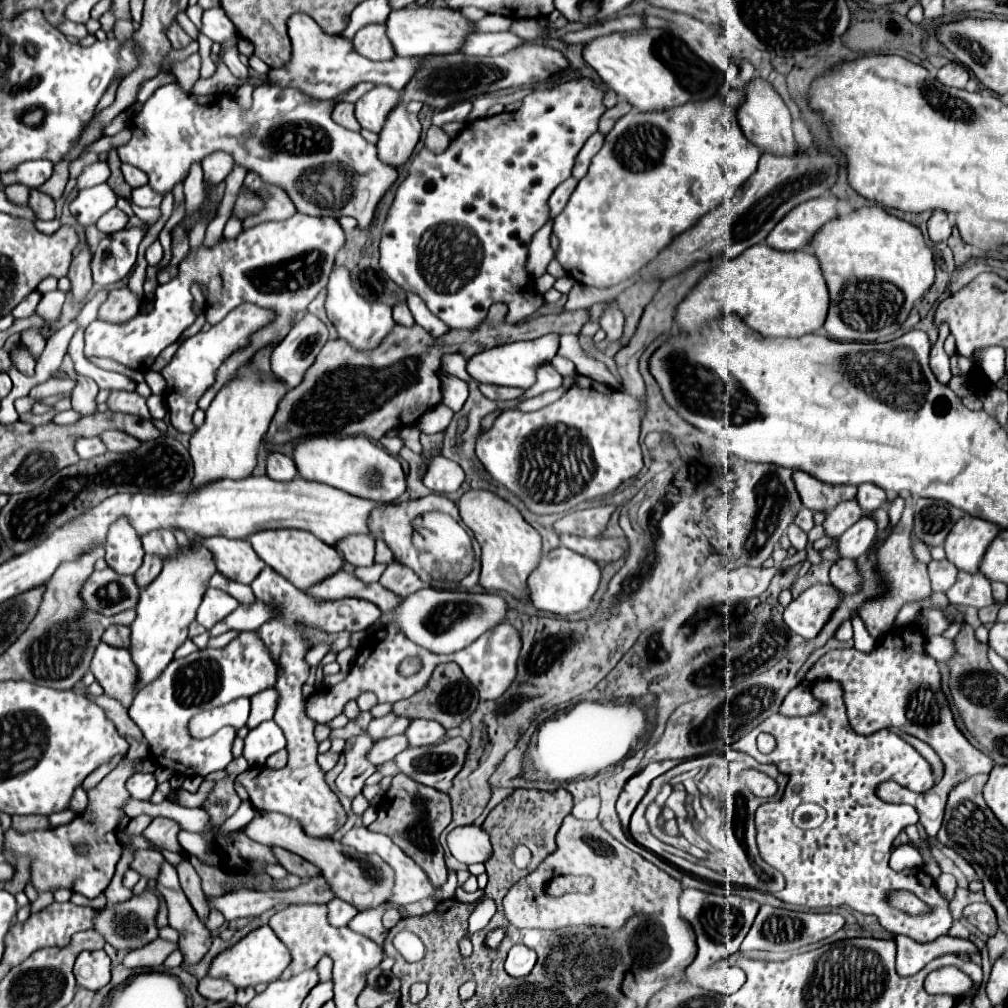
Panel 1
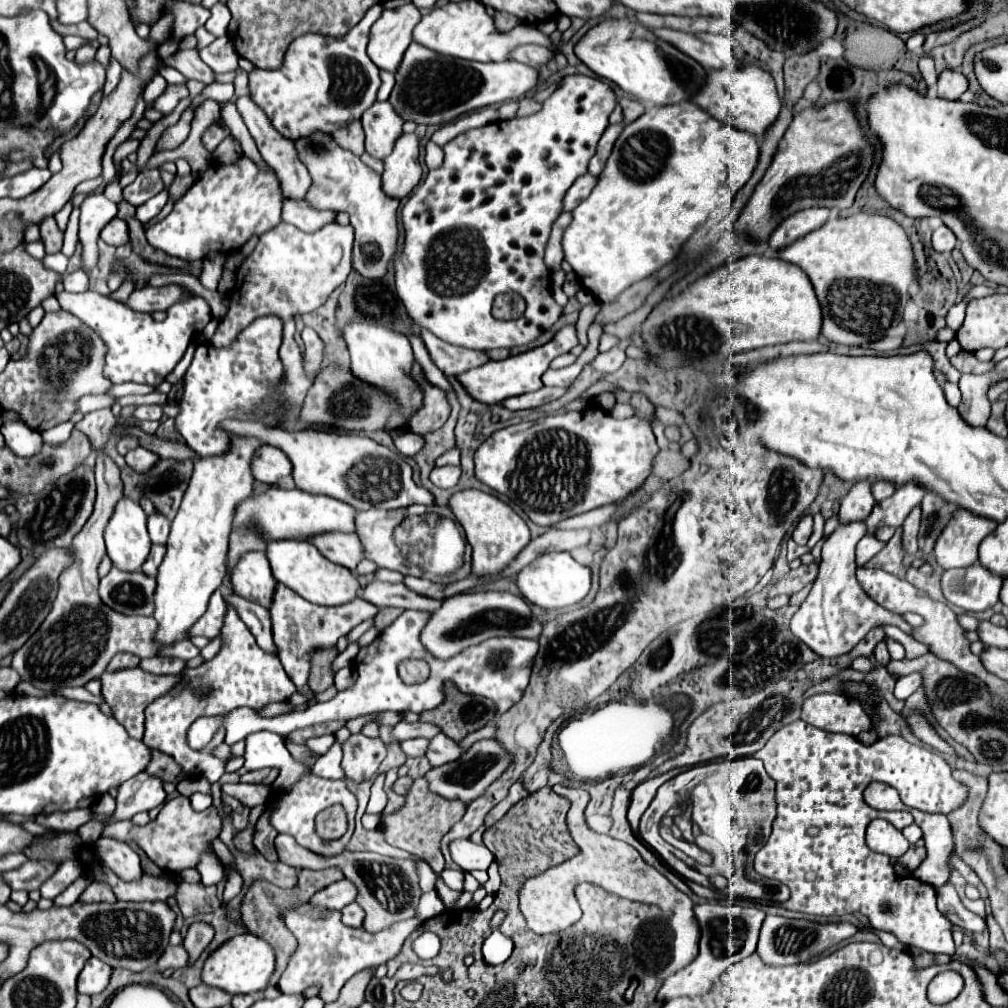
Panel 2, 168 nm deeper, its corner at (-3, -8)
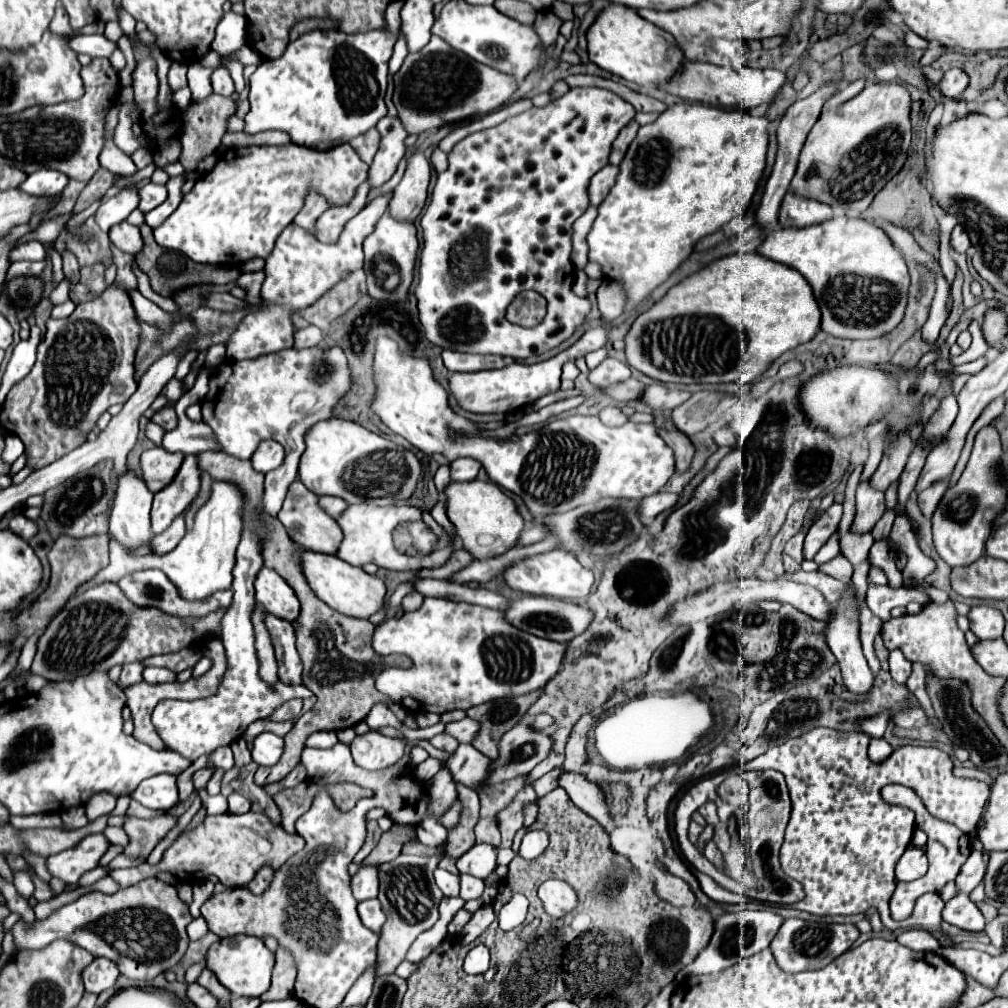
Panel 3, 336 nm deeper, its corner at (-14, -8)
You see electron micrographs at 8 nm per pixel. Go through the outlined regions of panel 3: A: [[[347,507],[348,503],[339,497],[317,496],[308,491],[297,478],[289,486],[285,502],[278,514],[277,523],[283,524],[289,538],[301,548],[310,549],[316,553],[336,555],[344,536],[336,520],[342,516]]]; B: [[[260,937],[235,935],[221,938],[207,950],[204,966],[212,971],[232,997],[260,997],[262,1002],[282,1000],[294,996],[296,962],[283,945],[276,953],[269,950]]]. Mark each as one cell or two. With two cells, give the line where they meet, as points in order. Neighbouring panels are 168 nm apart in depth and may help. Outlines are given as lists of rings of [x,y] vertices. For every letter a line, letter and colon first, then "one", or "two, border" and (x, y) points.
A: two, border (318, 496), (318, 506), (336, 519)
B: two, border (276, 953), (274, 965), (271, 969), (271, 982), (267, 990), (259, 996)

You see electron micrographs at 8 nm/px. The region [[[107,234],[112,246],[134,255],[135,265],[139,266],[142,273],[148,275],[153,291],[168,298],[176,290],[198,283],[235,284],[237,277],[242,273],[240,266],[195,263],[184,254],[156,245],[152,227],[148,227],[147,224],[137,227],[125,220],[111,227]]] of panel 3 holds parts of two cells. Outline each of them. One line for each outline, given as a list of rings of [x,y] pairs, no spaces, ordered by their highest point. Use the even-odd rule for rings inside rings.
[[[127,220],[111,227],[107,234],[112,246],[134,256],[144,245],[139,227],[127,223]]]
[[[147,224],[139,226],[139,230],[144,245],[139,253],[134,256],[134,262],[136,266],[139,266],[142,273],[148,275],[148,281],[150,281],[153,291],[160,295],[170,298],[176,290],[198,283],[235,284],[237,277],[242,273],[240,266],[195,263],[184,254],[156,245],[152,227],[148,227]]]

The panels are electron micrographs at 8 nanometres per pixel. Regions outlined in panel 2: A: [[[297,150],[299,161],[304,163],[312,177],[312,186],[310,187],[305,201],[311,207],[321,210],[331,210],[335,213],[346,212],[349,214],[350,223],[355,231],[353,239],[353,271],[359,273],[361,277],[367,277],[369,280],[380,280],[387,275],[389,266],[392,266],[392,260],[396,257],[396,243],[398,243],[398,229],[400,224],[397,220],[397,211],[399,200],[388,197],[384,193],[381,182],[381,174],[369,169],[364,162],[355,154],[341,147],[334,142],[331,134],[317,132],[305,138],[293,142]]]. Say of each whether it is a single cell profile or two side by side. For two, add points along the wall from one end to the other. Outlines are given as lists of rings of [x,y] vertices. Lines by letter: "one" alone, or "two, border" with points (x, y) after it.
A: one

